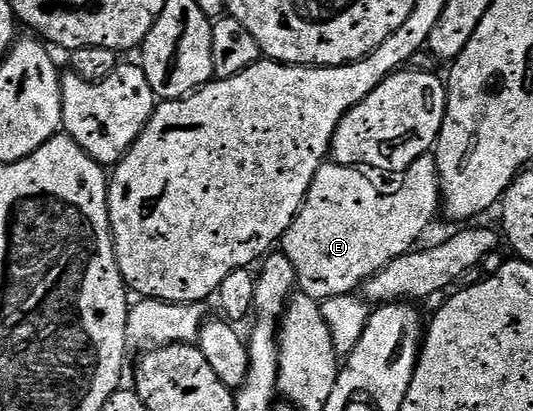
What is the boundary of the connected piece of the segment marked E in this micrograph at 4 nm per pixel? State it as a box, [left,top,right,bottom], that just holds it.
[281,155,440,294]

